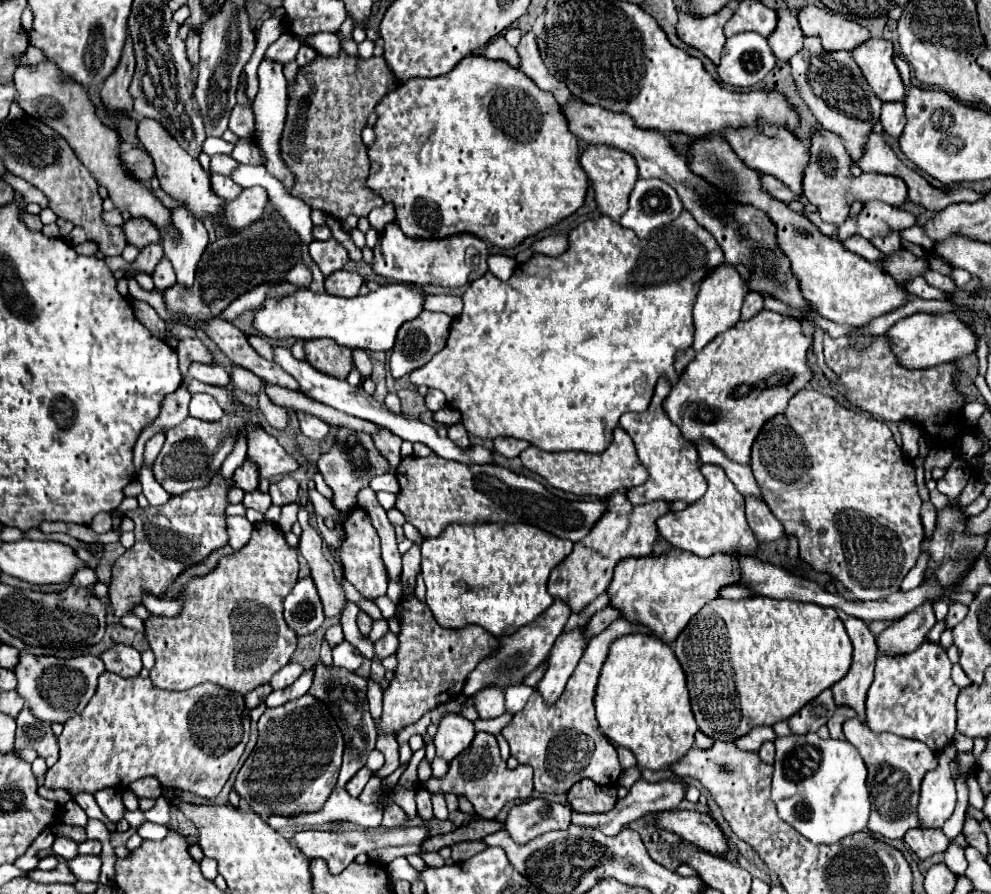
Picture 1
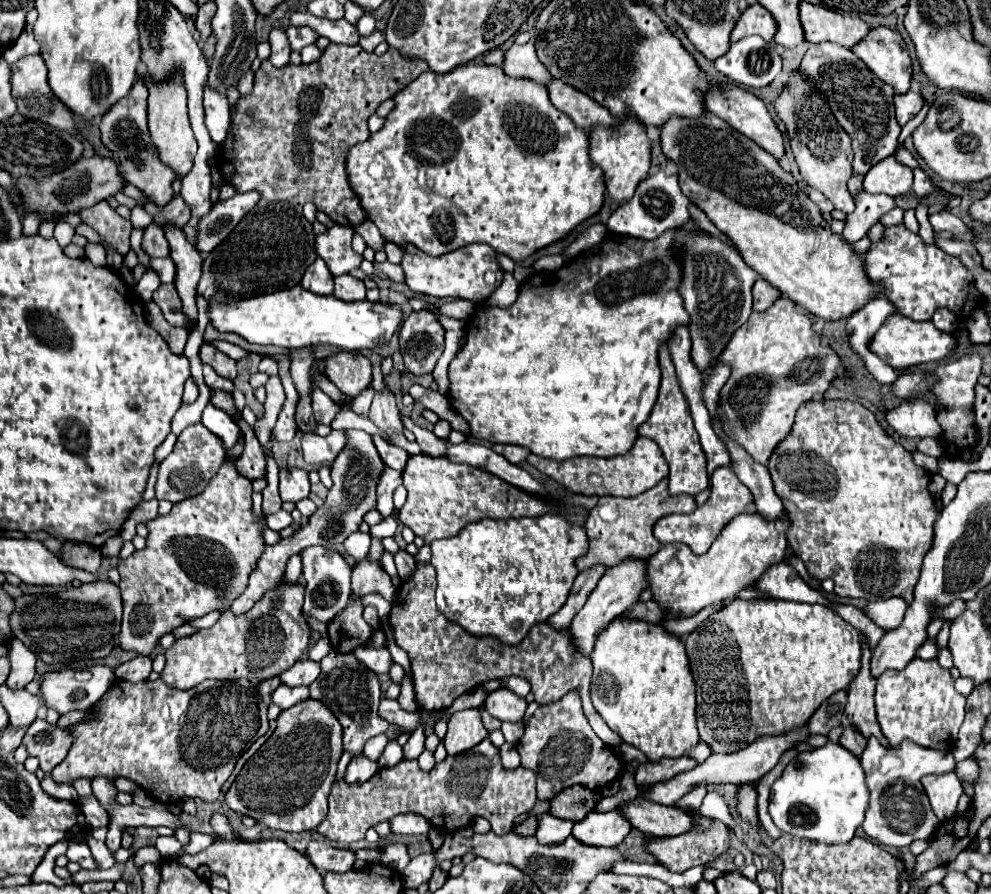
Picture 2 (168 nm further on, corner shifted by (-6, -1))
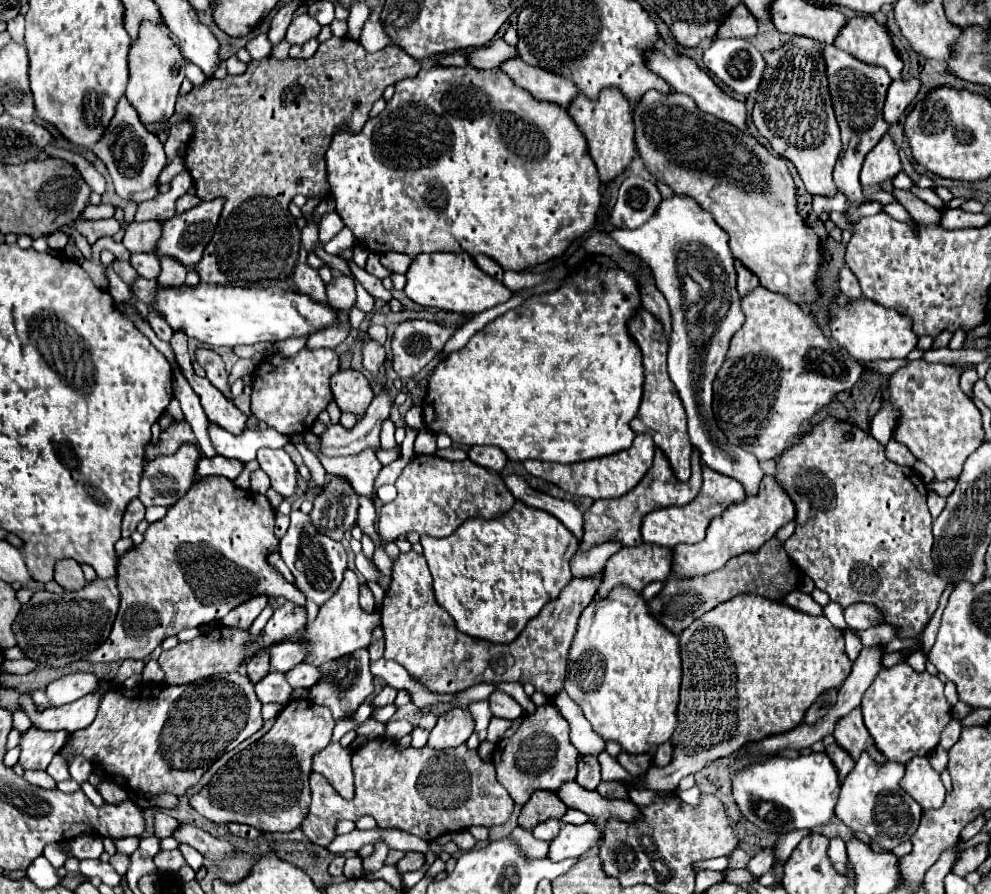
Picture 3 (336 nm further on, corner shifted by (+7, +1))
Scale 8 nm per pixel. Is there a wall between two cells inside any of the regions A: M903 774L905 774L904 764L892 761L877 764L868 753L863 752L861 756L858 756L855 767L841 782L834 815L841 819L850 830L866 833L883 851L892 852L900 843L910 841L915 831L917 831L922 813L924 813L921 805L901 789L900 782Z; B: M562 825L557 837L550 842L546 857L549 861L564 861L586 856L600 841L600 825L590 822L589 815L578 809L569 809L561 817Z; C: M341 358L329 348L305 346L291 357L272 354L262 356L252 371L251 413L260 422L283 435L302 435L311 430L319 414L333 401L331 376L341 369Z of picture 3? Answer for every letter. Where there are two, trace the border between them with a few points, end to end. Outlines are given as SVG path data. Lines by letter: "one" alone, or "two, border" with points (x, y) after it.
A: one
B: two, border (589, 820), (582, 824), (562, 822)
C: one

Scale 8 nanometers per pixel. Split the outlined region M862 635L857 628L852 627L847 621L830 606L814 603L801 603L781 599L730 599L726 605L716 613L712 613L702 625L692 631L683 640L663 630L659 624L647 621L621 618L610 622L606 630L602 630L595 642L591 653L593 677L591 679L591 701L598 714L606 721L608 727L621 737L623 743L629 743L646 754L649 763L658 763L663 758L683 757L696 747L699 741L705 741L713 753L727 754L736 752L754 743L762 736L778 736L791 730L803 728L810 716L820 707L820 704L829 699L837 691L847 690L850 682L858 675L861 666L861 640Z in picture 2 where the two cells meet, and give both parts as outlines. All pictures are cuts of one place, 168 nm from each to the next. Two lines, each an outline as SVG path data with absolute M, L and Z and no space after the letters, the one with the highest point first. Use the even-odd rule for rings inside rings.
M734 598L726 600L724 607L716 613L712 613L702 625L699 625L686 638L683 638L690 670L696 686L696 720L701 741L705 741L705 744L709 746L713 753L727 754L745 748L762 736L778 736L794 729L803 728L810 720L810 716L825 699L829 699L837 691L846 691L847 687L850 686L850 682L858 675L861 666L862 639L863 637L858 629L852 627L847 621L843 621L842 617L830 609L830 606L773 598L748 600Z
M618 616L598 636L591 653L591 664L592 704L623 743L643 751L649 763L658 763L663 758L683 757L696 747L701 740L696 720L696 686L683 640L663 630L659 624Z

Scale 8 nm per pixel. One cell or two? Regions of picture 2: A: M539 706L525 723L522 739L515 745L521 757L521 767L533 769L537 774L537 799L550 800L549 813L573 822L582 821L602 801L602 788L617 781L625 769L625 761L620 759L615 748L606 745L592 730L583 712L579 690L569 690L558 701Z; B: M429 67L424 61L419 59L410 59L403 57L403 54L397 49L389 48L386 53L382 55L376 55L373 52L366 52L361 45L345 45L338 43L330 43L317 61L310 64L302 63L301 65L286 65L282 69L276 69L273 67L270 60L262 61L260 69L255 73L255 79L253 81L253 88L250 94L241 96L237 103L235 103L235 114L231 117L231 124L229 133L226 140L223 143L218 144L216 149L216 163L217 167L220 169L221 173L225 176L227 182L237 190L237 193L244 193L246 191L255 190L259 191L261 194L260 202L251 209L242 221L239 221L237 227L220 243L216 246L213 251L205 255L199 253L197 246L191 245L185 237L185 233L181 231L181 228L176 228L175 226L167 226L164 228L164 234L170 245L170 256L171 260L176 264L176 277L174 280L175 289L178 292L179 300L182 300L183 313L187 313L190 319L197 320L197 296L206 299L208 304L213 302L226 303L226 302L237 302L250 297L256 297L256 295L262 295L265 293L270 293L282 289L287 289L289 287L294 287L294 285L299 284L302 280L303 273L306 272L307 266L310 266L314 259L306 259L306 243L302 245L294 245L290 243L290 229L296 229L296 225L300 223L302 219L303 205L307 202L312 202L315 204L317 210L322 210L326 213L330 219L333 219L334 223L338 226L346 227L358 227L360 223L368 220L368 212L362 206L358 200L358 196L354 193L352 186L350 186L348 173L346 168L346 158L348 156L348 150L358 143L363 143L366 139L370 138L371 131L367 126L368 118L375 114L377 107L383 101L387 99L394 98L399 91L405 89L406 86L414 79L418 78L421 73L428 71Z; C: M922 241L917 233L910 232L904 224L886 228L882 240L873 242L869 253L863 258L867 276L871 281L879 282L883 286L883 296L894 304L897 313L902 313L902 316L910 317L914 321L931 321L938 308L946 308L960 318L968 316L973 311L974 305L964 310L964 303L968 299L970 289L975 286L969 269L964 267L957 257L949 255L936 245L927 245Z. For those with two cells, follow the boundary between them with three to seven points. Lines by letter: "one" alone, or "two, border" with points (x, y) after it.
A: two, border (600, 791), (584, 787), (581, 784), (573, 784), (563, 788), (550, 800)
B: two, border (204, 255), (202, 257), (199, 279), (196, 283), (195, 292), (197, 295)
C: one

